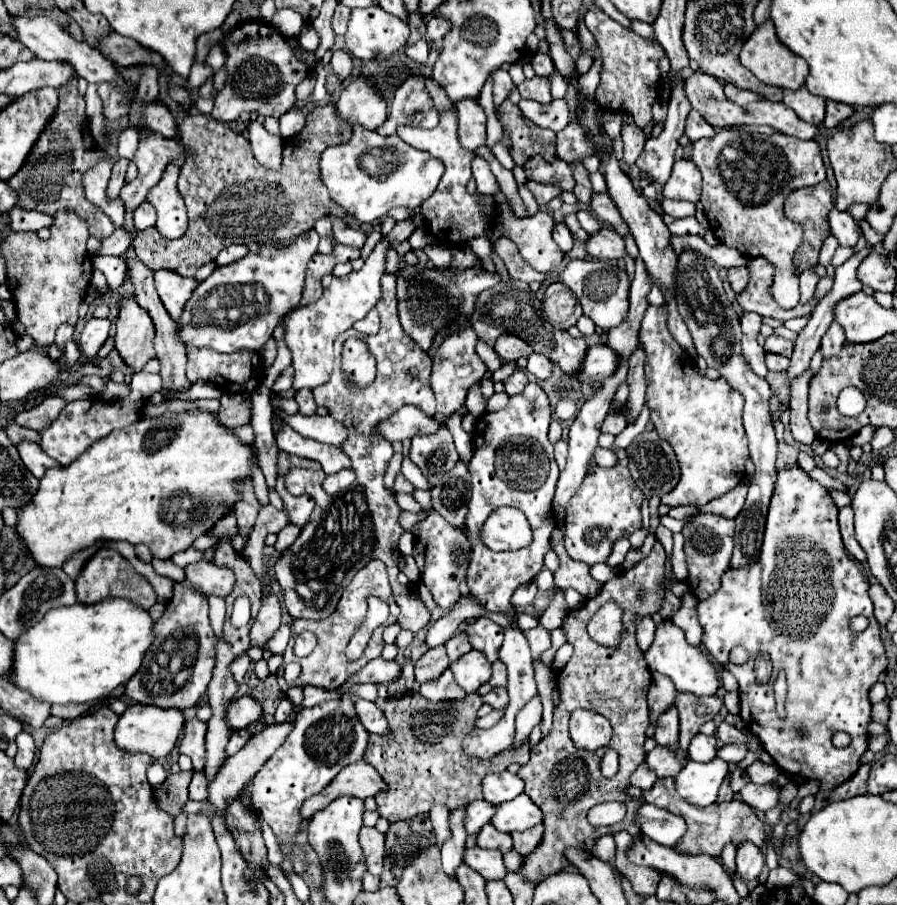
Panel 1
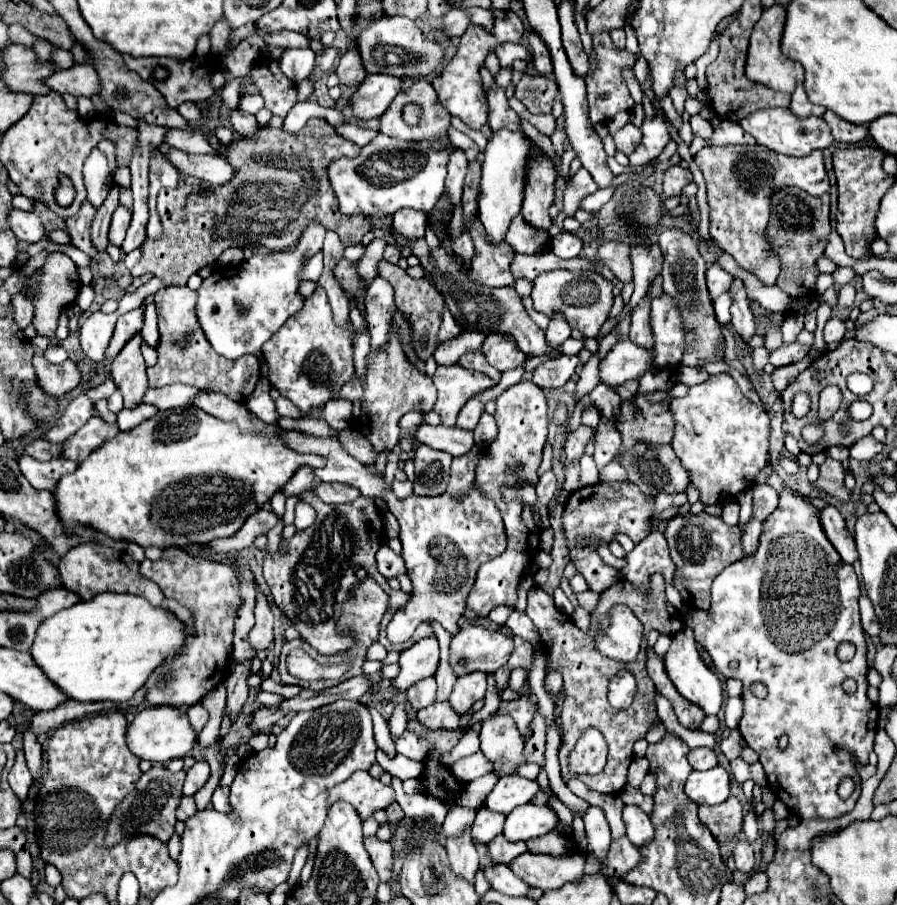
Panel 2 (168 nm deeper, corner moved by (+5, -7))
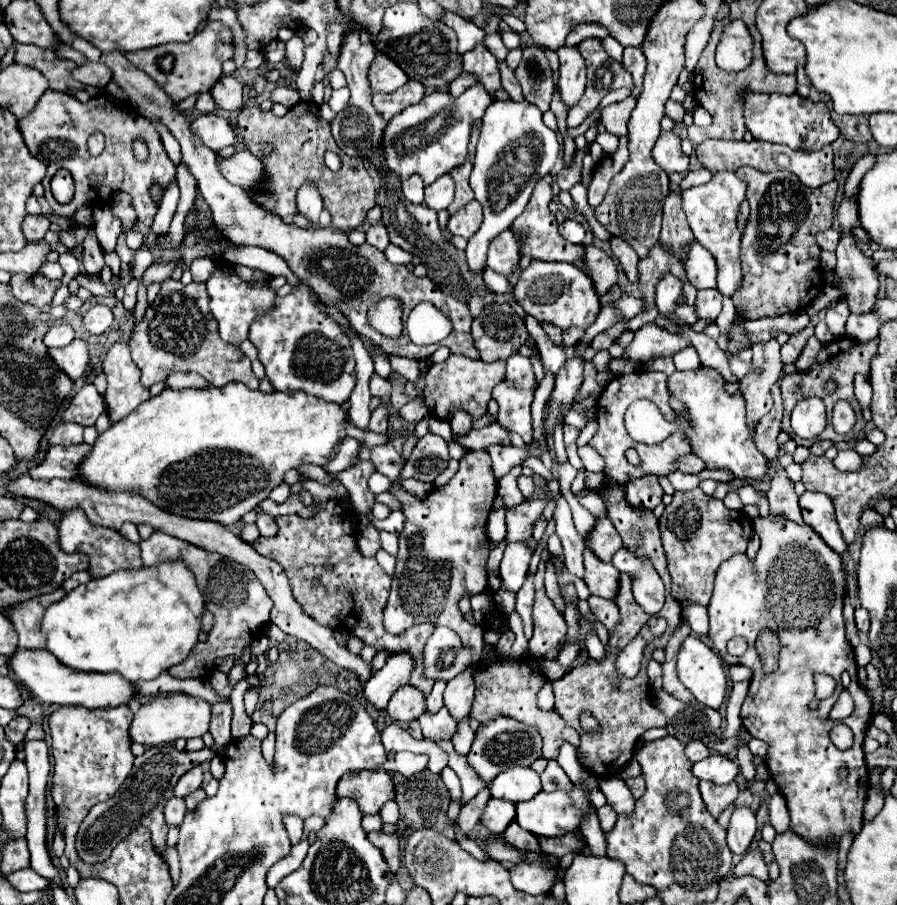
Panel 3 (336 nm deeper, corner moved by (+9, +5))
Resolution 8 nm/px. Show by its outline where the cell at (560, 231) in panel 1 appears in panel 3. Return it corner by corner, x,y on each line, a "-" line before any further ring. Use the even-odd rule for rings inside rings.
566,220
564,224
560,224
560,234
572,244
582,244
584,226
580,222
576,222
576,220

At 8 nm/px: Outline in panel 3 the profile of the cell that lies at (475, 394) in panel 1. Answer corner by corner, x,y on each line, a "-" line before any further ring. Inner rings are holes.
456,412
454,418
450,420
450,426
452,426
452,436
462,436
462,432
470,432
472,418
466,416
466,412

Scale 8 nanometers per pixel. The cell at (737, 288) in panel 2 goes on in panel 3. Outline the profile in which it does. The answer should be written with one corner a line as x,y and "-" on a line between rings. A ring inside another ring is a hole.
718,172
708,184
694,186
682,192
684,212
688,216
694,238
714,256
718,266
718,290
732,296
742,282
740,272
740,232
736,226
740,204
746,200
746,182
734,172

